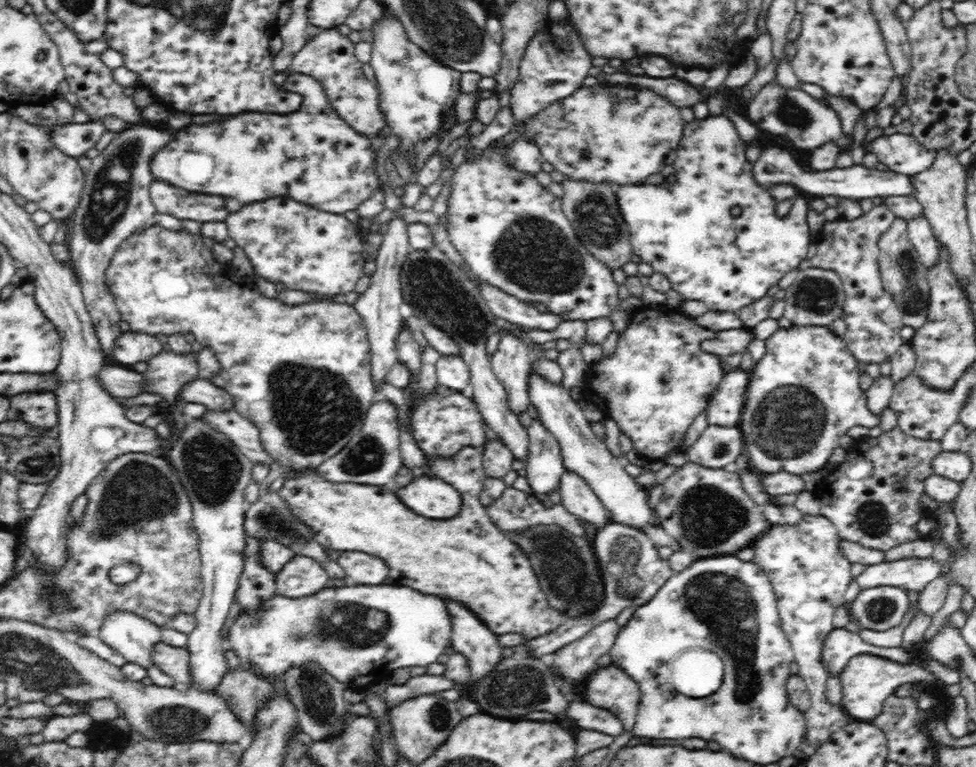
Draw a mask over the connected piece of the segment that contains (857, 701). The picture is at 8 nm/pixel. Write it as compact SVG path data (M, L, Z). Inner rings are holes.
M860 654L850 658L839 677L843 694L840 705L849 714L850 719L855 720L871 721L876 718L881 713L883 702L894 695L899 686L909 686L914 682L944 685L945 692L950 697L960 694L960 683L946 685L932 672L912 661L903 664L872 654Z

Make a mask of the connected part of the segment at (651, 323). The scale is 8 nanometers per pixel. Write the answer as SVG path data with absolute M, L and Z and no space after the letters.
M644 307L630 315L628 326L619 333L616 352L603 355L588 371L588 383L594 395L585 398L603 413L615 420L620 432L628 437L635 448L647 460L661 460L672 451L680 451L684 434L694 418L707 410L708 397L712 394L726 372L722 371L722 360L718 355L710 354L702 344L716 336L716 331L701 327L688 316L672 311L672 313Z

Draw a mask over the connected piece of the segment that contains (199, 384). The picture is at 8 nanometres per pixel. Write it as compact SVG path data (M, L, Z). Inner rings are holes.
M196 379L182 386L179 396L185 403L204 404L208 411L233 409L232 397L226 392L226 389L204 379Z

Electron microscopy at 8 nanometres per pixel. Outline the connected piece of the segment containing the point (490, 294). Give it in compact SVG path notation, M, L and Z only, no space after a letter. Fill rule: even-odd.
M486 283L476 285L492 314L507 320L508 323L517 324L526 329L554 330L563 321L561 316L552 314L550 311L540 313L534 304L510 297L498 287Z

